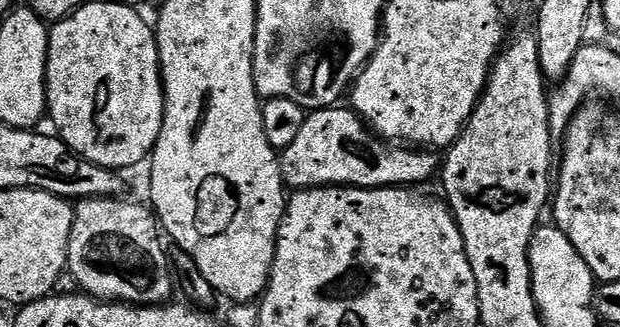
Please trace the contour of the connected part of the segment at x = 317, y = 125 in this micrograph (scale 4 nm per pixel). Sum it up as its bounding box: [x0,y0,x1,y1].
[279,106,441,190]

